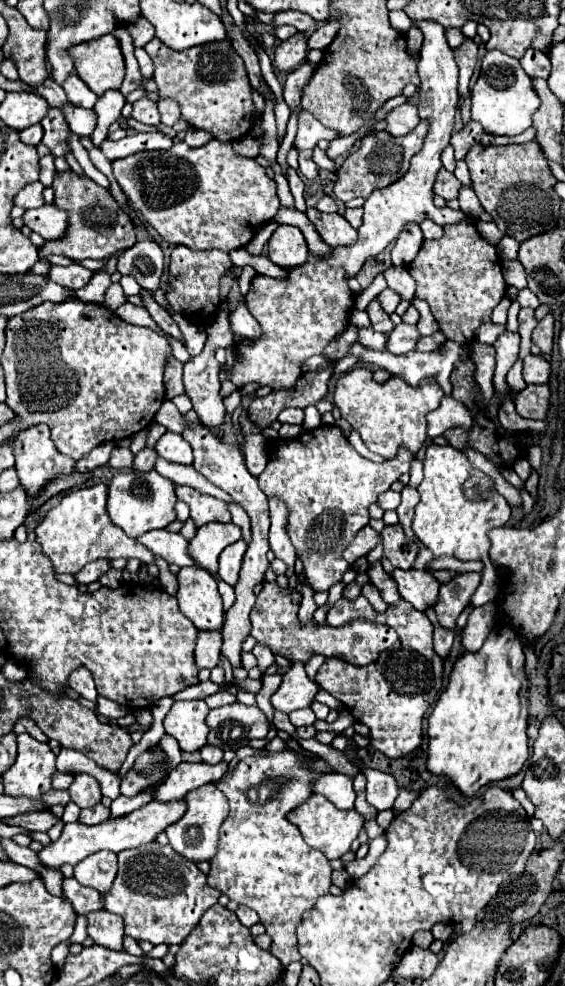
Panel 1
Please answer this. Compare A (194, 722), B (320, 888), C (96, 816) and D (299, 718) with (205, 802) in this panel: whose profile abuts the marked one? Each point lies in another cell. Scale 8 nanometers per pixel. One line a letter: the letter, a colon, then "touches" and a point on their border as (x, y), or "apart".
A: apart
B: touches (223, 821)
C: apart
D: apart

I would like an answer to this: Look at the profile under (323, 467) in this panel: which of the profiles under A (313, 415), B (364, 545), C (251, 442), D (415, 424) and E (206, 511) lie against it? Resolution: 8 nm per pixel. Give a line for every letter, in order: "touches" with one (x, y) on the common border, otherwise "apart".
A: touches (314, 428)
B: touches (350, 543)
C: touches (268, 462)
D: touches (399, 450)
E: apart

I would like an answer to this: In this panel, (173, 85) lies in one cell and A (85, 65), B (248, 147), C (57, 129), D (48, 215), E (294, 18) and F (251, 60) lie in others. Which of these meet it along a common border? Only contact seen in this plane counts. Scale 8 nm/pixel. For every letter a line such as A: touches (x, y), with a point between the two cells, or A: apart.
A: apart
B: touches (240, 138)
C: apart
D: apart
E: apart
F: touches (242, 61)

